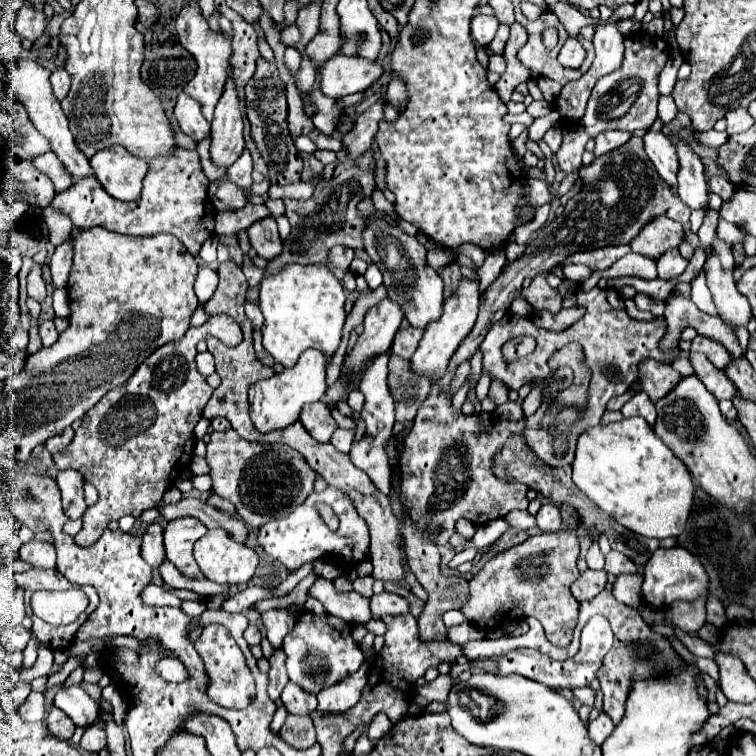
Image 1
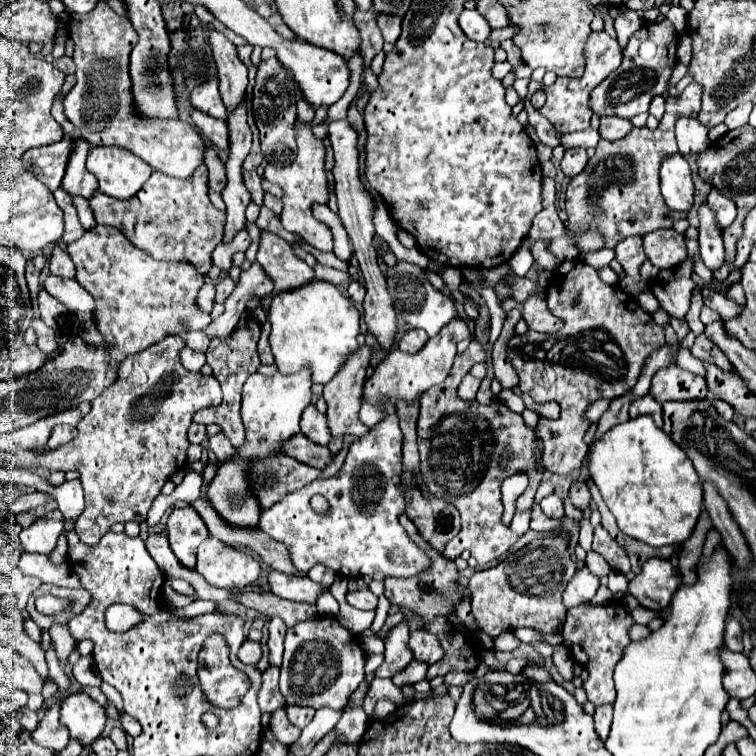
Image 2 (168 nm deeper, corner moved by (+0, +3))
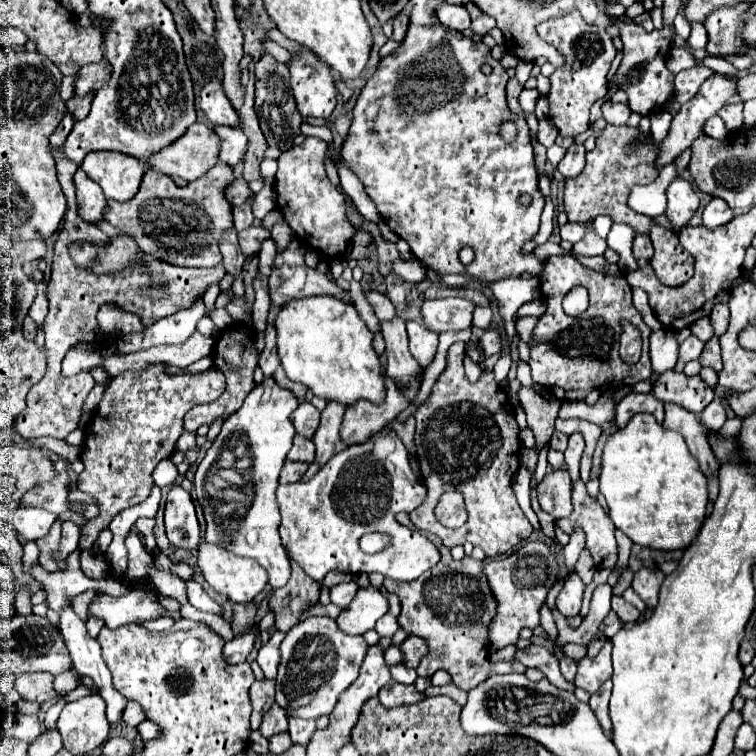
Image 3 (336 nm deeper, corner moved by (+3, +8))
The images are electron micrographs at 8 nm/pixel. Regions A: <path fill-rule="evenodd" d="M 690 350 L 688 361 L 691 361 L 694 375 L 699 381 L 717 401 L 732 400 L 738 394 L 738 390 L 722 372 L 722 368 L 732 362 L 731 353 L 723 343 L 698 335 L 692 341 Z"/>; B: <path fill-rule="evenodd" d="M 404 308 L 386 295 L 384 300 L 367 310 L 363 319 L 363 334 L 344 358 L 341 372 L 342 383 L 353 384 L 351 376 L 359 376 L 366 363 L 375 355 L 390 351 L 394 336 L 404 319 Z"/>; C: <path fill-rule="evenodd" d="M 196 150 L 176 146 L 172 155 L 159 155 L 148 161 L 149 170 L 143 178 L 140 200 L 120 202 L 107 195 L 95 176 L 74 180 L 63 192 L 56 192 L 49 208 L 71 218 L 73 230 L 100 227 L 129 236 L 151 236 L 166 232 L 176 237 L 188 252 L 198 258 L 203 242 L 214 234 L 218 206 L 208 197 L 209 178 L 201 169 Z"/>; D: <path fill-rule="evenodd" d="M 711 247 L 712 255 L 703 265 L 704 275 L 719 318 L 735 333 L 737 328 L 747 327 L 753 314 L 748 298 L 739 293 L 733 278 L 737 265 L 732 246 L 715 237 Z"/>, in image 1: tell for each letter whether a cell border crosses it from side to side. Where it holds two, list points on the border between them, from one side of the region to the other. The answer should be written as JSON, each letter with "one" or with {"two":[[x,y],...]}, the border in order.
{"A":{"two":[[691,351],[701,352],[721,369]]},"B":"one","C":"one","D":"one"}

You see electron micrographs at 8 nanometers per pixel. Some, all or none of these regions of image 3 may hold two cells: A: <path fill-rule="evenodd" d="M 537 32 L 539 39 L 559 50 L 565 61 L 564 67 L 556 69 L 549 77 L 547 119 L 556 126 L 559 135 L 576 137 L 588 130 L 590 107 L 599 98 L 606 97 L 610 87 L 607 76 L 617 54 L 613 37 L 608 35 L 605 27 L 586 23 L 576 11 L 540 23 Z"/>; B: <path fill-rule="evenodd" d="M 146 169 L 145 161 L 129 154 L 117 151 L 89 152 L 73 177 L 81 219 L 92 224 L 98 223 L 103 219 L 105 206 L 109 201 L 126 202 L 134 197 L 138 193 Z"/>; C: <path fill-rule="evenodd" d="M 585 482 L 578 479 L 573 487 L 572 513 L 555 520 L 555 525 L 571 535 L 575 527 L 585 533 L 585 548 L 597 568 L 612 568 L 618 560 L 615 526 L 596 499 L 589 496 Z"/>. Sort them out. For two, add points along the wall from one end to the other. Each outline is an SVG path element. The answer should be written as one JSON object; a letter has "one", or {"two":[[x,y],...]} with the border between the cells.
{"A":"one","B":{"two":[[79,168],[99,186],[103,195],[109,200]]},"C":"one"}

